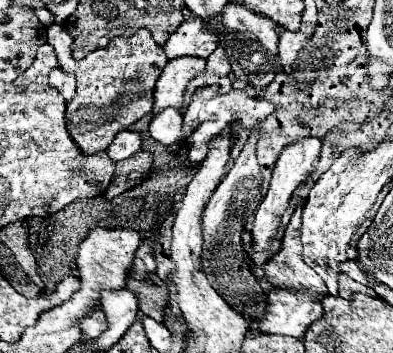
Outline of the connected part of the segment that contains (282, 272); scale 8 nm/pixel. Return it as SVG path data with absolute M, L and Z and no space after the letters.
M297 203L293 215L291 215L291 221L289 225L285 227L285 235L281 239L281 249L265 263L261 265L261 271L263 271L263 279L273 287L273 289L285 289L285 291L291 291L291 293L307 293L311 299L323 299L327 295L327 287L323 283L323 279L311 269L305 265L303 261L303 255L301 255L301 205L303 203Z

